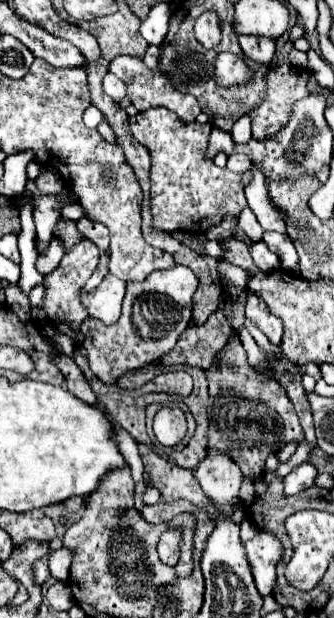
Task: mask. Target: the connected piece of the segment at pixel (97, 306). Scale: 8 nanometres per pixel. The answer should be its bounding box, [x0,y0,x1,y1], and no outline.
[80,274,125,324]

